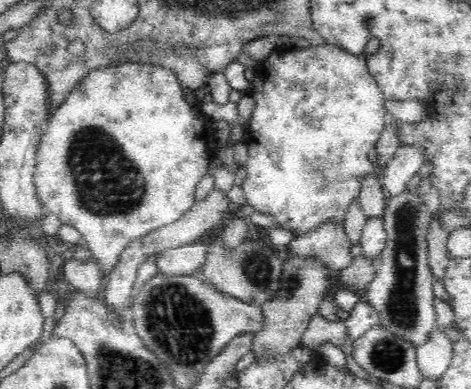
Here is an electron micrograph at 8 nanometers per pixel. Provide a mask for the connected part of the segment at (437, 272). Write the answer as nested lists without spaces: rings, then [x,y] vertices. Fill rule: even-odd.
[[[437,217],[431,219],[427,235],[428,263],[434,278],[439,282],[442,282],[446,265],[452,262],[451,259],[448,259],[448,255],[446,255],[446,239],[448,239],[449,233],[442,228]]]

